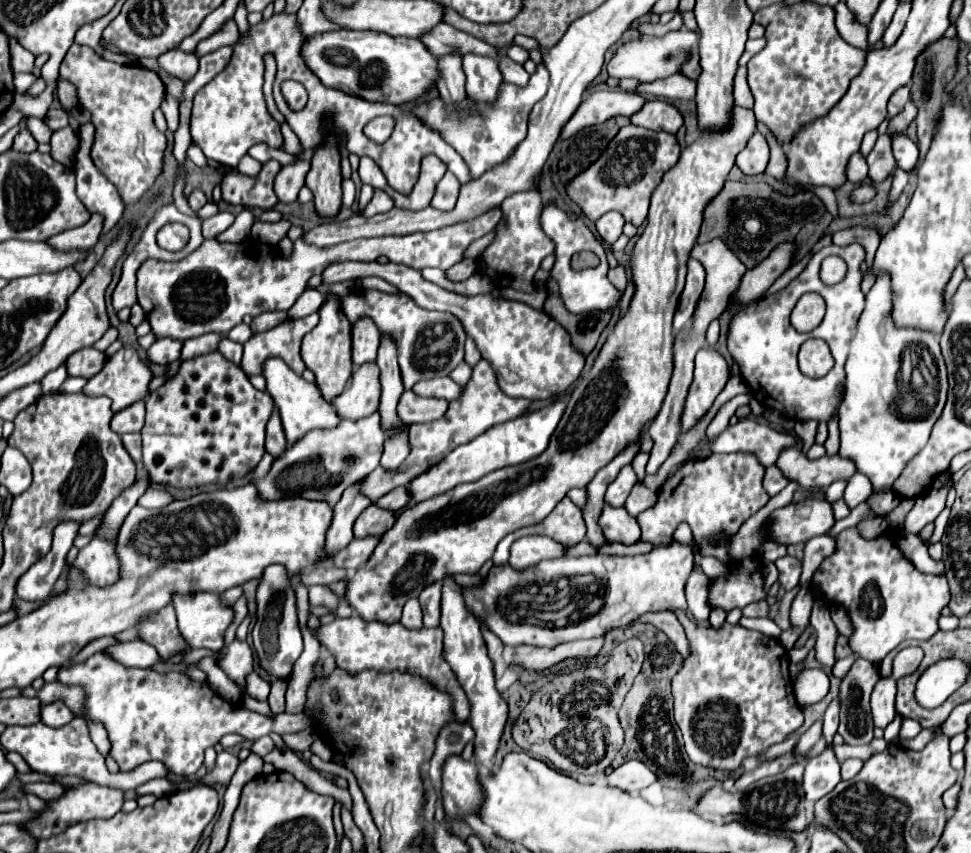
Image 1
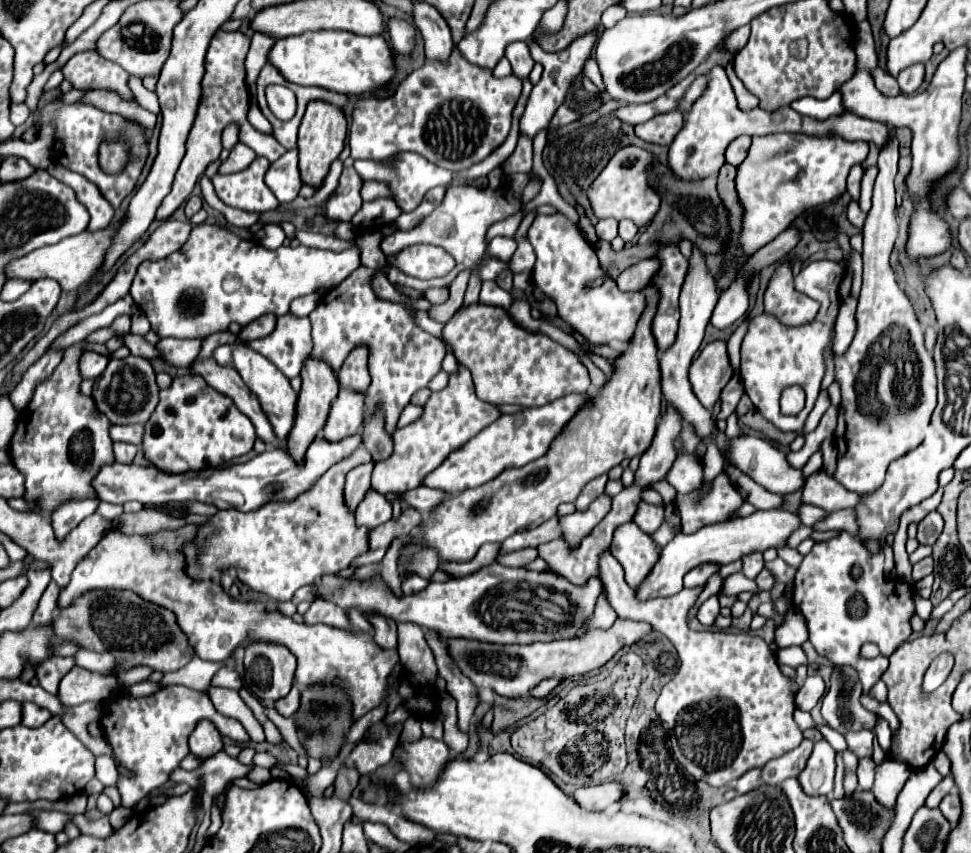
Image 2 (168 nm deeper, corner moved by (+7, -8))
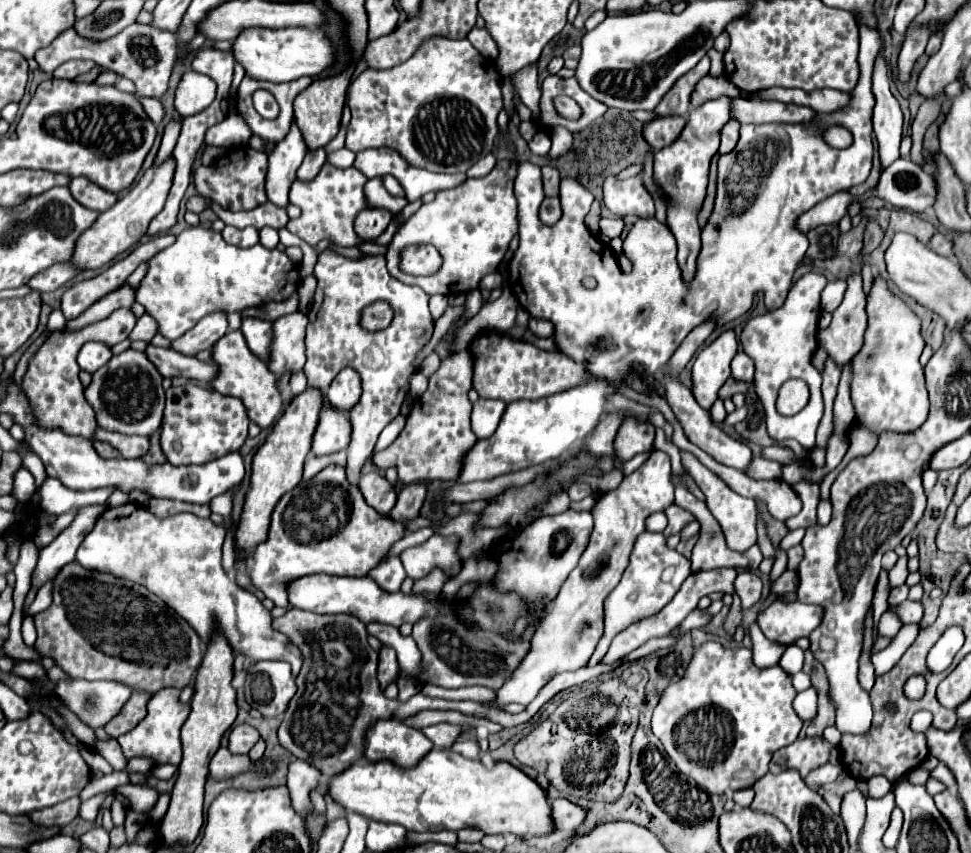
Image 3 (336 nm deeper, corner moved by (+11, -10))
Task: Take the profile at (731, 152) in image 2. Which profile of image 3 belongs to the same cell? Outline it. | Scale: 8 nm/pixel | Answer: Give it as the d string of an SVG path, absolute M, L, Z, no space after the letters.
M737 121L727 123L727 125L723 127L723 131L721 131L721 149L719 149L719 153L721 153L721 155L731 153L731 151L735 149L737 141L739 141L739 123L737 123Z

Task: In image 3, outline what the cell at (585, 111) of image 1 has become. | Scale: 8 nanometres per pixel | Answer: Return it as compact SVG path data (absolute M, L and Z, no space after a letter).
M703 57L687 75L683 75L677 85L673 85L673 89L665 95L665 99L661 99L661 103L655 107L655 115L657 117L667 117L667 115L687 115L689 111L689 95L693 91L693 87L697 85L697 81L701 77L705 77L709 73L709 65L711 59Z

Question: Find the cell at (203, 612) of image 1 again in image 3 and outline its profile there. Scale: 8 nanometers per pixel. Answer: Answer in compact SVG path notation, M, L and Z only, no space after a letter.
M127 503L121 507L109 507L105 513L97 519L93 531L83 539L75 561L81 567L89 567L89 571L105 571L111 575L121 575L123 579L137 581L149 591L153 591L159 599L163 599L177 615L187 619L191 627L197 631L201 641L207 645L215 633L227 639L233 653L245 655L249 663L261 661L261 659L275 659L275 661L287 661L293 669L293 675L301 669L301 651L289 643L289 637L281 635L279 631L273 631L273 617L269 609L263 607L263 603L249 591L241 589L235 581L231 581L223 567L221 567L221 547L225 539L225 529L221 525L215 525L211 519L201 519L191 513L173 515L167 519L157 519L147 509Z

